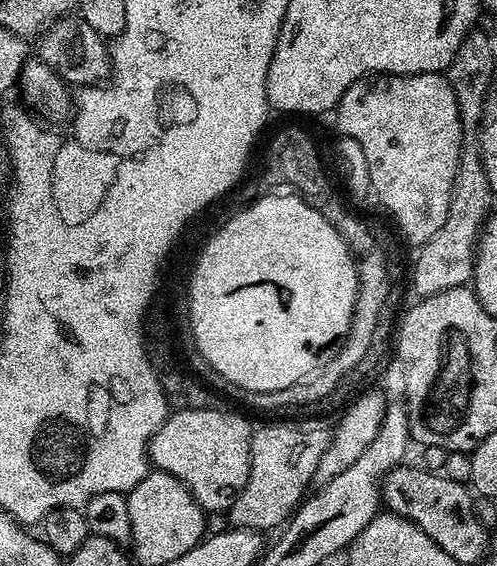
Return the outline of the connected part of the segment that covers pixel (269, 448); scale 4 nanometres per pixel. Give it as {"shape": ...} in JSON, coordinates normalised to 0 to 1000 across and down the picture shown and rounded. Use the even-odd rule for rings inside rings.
{"shape":[[[581,751],[519,753],[507,769],[497,857],[457,905],[463,926],[519,942],[567,929],[612,883],[618,860],[628,859],[632,836],[664,774],[660,756],[614,760]]]}

